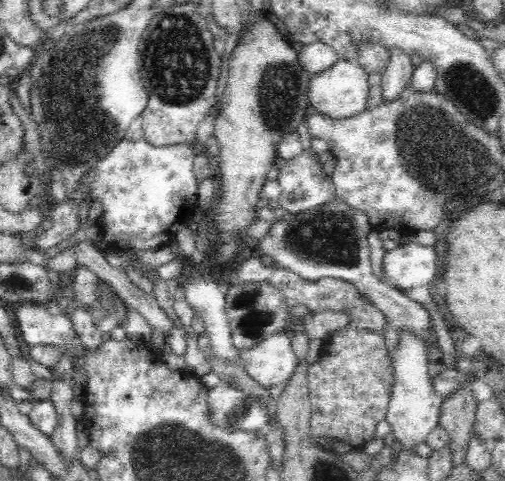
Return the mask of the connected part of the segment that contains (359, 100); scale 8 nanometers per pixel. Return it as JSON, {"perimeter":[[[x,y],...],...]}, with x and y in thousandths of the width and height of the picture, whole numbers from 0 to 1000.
{"perimeter":[[[669,123],[650,146],[618,158],[608,195],[612,229],[624,229],[661,249],[713,237],[721,231],[731,191],[729,162],[731,156],[709,131]]]}

